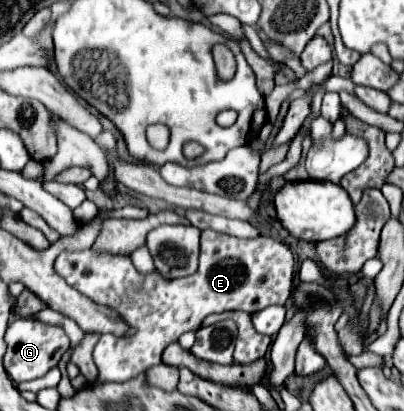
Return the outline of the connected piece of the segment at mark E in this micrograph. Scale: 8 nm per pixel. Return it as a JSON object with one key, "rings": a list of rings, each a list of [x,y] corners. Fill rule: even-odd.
{"rings":[[[202,231],[198,271],[182,279],[168,281],[158,271],[152,271],[146,275],[138,273],[128,255],[98,251],[94,247],[88,247],[82,251],[62,251],[56,257],[54,269],[70,287],[74,287],[76,291],[92,299],[94,303],[116,311],[130,327],[138,329],[136,337],[128,337],[124,346],[116,342],[115,338],[107,338],[107,334],[104,334],[93,350],[93,360],[98,367],[98,379],[100,381],[124,381],[124,379],[130,379],[134,375],[148,371],[154,365],[160,365],[162,363],[160,355],[166,349],[166,345],[178,341],[182,333],[198,329],[202,321],[212,313],[224,313],[224,311],[234,311],[234,309],[256,313],[268,305],[284,305],[292,291],[294,255],[284,243],[272,237],[238,239],[230,235],[216,235],[216,231]]]}

